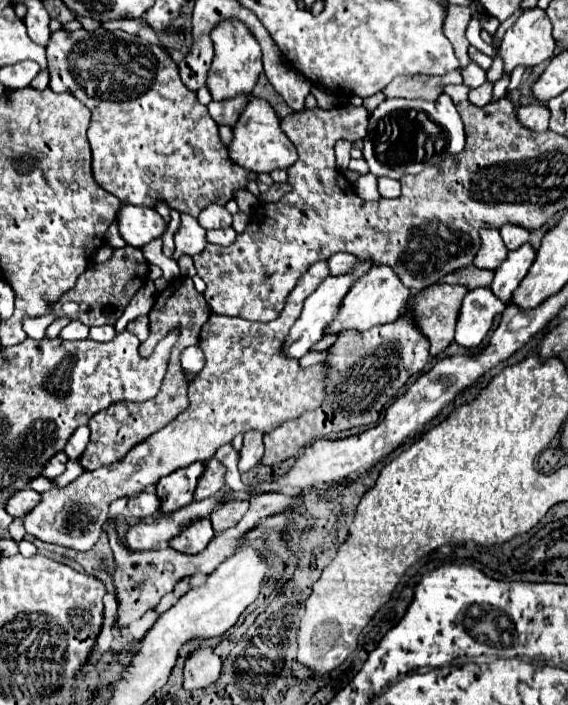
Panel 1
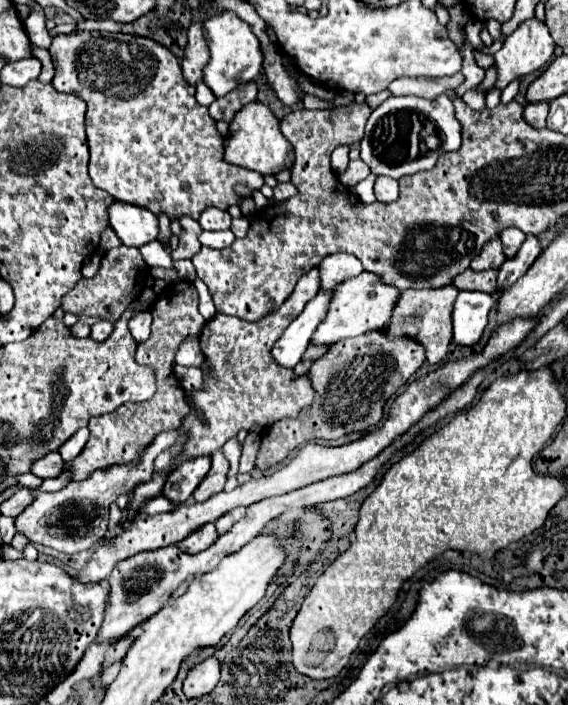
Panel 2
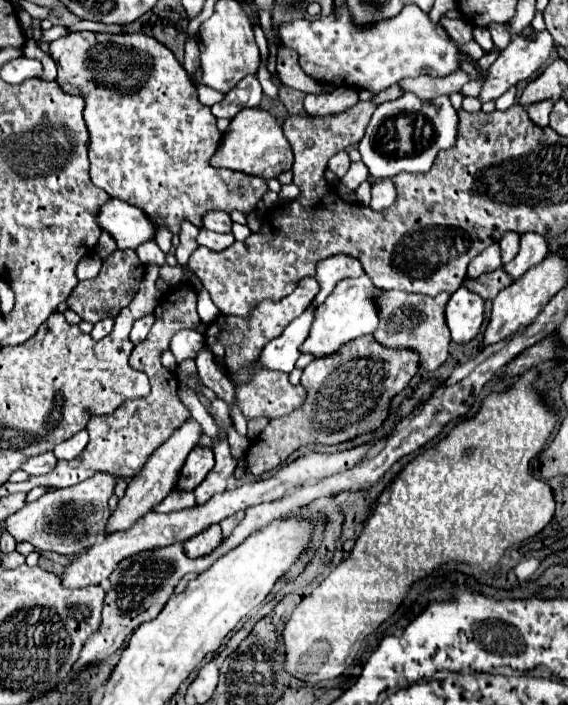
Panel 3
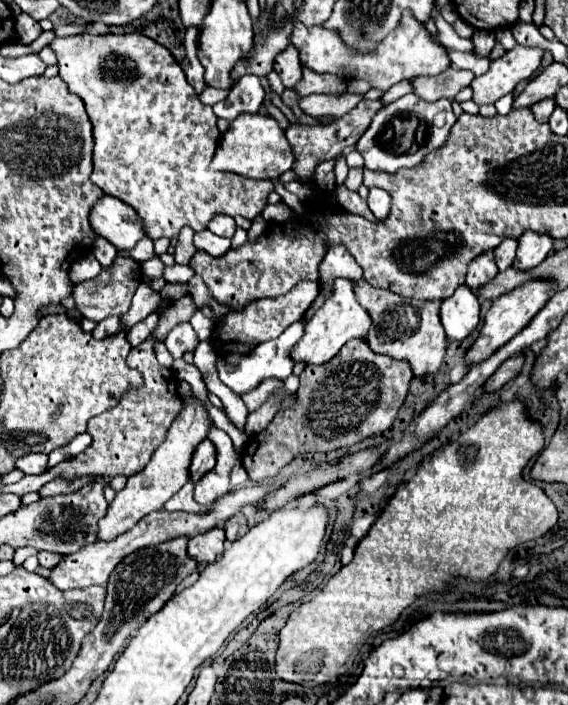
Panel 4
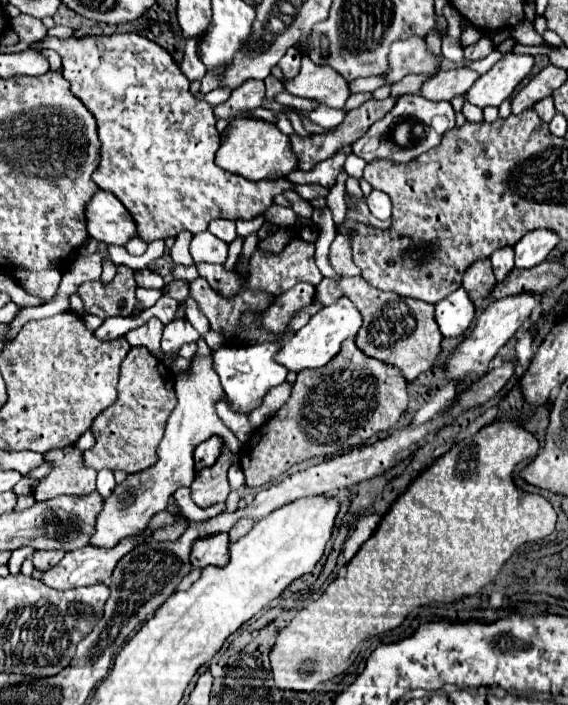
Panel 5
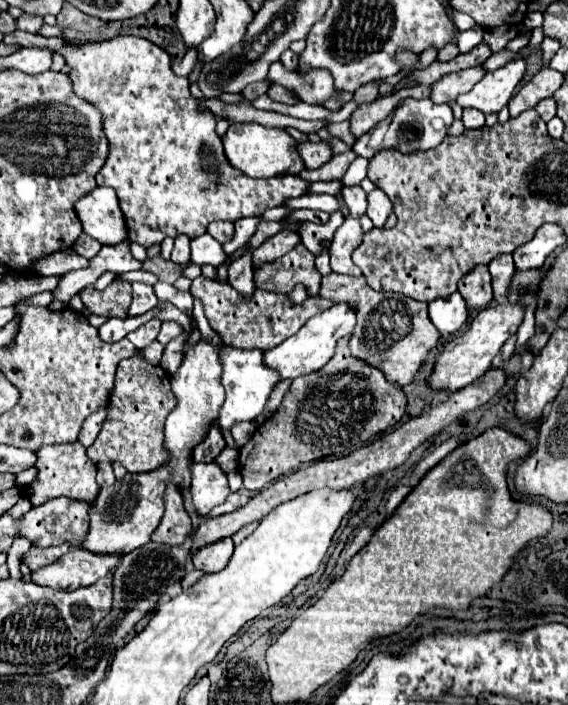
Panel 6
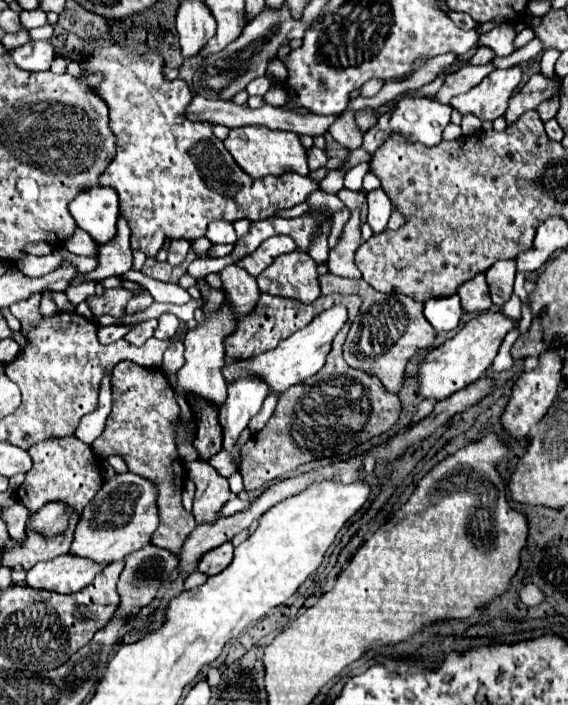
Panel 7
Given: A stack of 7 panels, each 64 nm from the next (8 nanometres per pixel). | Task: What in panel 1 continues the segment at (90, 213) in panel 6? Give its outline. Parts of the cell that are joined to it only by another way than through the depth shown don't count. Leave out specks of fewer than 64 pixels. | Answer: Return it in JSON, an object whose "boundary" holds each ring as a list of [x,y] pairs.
{"boundary":[[[122,204],[120,212],[116,212],[116,224],[126,244],[134,248],[146,246],[154,238],[160,238],[166,230],[166,224],[154,208],[132,204]]]}

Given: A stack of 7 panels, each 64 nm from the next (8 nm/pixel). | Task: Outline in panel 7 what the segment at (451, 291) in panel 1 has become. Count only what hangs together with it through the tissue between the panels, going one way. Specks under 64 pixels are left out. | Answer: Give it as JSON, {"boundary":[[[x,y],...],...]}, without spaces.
{"boundary":[[[322,274],[318,276],[318,282],[320,282],[322,296],[332,292],[342,292],[342,294],[358,294],[362,298],[360,312],[350,324],[350,332],[344,340],[342,356],[344,360],[348,360],[350,368],[360,368],[362,372],[376,376],[384,384],[384,390],[392,394],[398,392],[404,380],[404,368],[410,362],[410,358],[416,352],[430,350],[434,346],[436,330],[428,324],[428,320],[422,314],[424,304],[404,294],[376,292],[364,280],[350,280],[334,274]]]}

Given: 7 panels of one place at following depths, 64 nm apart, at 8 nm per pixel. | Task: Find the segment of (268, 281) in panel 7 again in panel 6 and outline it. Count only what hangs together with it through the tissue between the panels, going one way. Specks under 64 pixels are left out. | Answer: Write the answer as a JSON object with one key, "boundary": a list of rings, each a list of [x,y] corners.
{"boundary":[[[302,244],[284,254],[280,260],[264,264],[254,272],[256,288],[276,294],[292,292],[296,284],[304,284],[308,296],[316,296],[321,278],[321,274],[314,268],[314,256]]]}

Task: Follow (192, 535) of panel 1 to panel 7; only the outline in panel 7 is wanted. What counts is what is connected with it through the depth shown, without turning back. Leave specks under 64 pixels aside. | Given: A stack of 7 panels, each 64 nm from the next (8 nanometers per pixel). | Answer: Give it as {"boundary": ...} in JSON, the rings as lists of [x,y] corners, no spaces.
{"boundary":[[[224,542],[222,546],[206,552],[206,556],[204,556],[204,558],[200,560],[200,564],[198,564],[198,570],[204,572],[204,574],[208,574],[208,576],[220,574],[224,568],[230,566],[230,562],[232,562],[232,558],[234,558],[232,552],[234,552],[232,542]]]}

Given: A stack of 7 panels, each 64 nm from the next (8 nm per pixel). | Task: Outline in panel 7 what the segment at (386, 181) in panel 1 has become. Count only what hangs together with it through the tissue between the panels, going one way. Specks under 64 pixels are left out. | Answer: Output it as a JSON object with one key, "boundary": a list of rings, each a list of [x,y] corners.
{"boundary":[[[382,188],[368,192],[368,224],[372,228],[372,234],[380,234],[386,230],[390,214],[392,214],[392,202],[388,194]]]}

